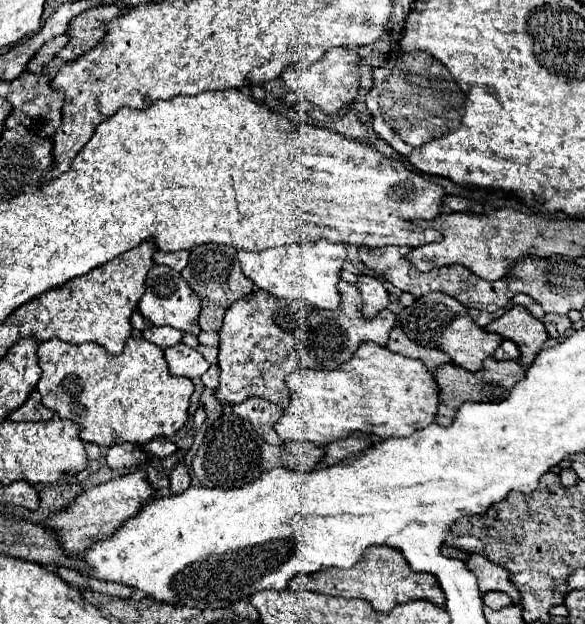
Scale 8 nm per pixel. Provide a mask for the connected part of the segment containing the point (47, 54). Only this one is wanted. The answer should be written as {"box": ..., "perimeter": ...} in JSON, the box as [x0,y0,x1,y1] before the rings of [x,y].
{"box":[27,36,69,74],"perimeter":[[[57,36],[57,38],[51,38],[35,56],[33,56],[33,60],[27,64],[27,70],[29,72],[33,72],[33,74],[41,74],[41,70],[55,58],[55,54],[67,44],[67,38],[69,36]]]}

